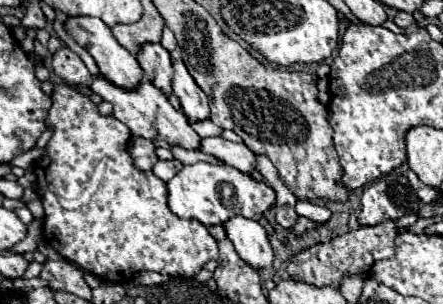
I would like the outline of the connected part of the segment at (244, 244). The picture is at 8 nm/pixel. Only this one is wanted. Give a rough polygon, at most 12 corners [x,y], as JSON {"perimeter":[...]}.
{"perimeter":[[236,215],[224,223],[238,255],[254,269],[272,265],[268,233]]}

